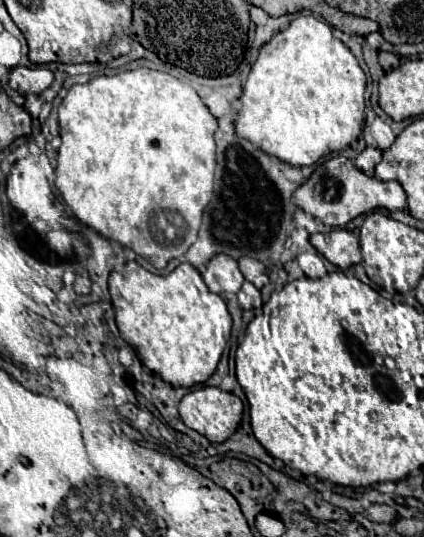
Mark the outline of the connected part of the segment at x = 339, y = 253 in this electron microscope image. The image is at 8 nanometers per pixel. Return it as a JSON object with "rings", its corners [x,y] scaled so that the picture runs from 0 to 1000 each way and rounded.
{"rings":[[[781,426],[776,434],[733,438],[733,456],[800,501],[851,490],[851,467],[842,441],[818,426]]]}

